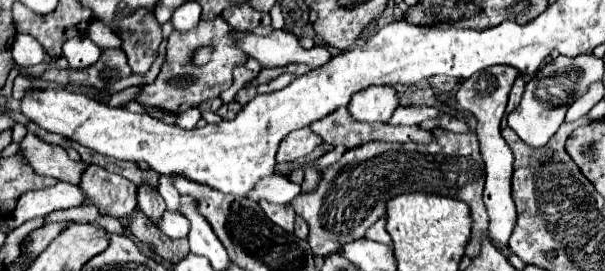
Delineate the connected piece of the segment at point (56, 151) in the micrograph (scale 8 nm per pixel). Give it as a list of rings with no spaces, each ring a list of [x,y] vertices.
[[[27,134],[21,142],[21,152],[41,176],[53,176],[57,180],[69,184],[81,184],[81,176],[87,170],[87,162],[71,160],[61,146],[53,146],[37,138],[35,134]]]

